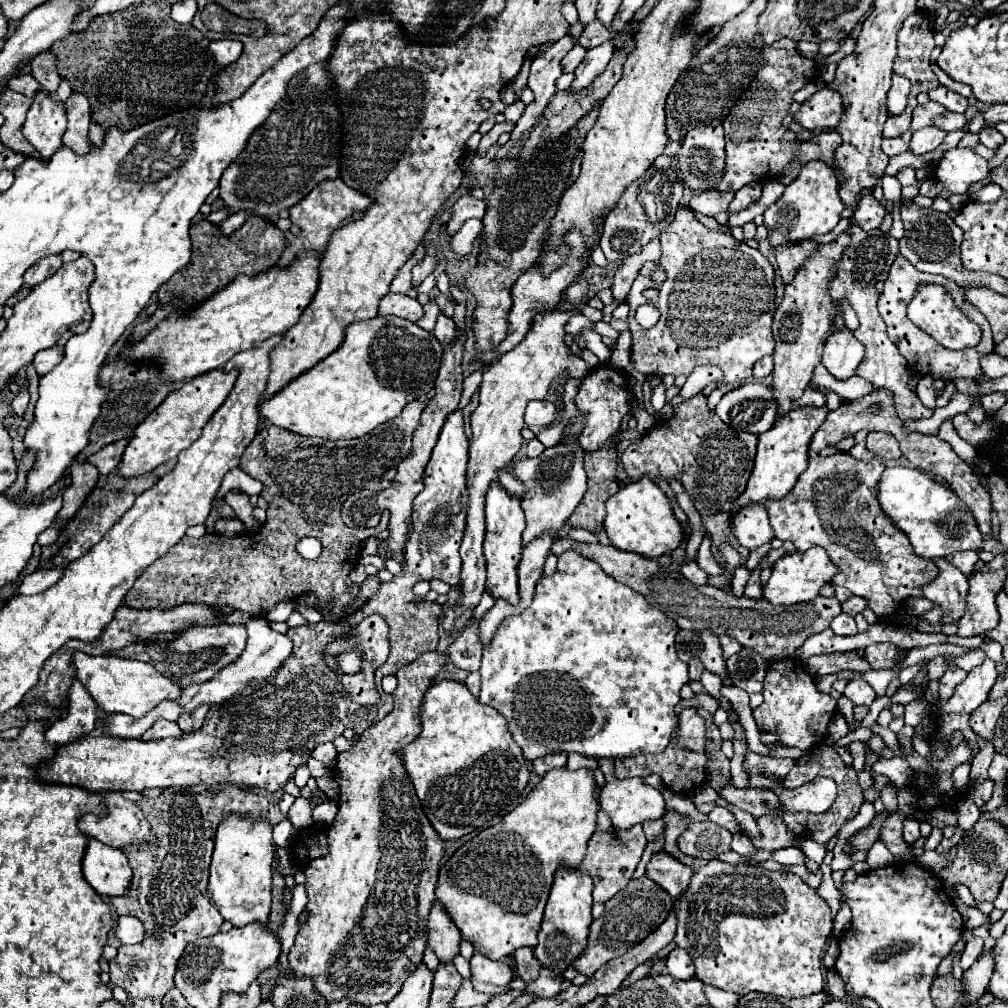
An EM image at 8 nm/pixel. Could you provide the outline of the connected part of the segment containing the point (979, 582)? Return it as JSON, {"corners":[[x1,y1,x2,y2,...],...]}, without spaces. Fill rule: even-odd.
{"corners":[[983,565,977,573,969,577,967,611,959,621,959,637,985,635,999,623,999,611,995,605,997,593,1003,589,1007,573,1003,569,995,571]]}

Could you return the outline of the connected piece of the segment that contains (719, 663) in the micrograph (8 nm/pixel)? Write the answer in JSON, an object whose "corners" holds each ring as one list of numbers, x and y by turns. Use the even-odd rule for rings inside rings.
{"corners":[[699,631,699,637,703,641,703,653,701,653,701,661,705,665,705,669,713,671,715,675,719,675,721,679,725,679,727,669,725,669,725,661,721,657,721,645,719,639,715,635,711,635,711,631]]}

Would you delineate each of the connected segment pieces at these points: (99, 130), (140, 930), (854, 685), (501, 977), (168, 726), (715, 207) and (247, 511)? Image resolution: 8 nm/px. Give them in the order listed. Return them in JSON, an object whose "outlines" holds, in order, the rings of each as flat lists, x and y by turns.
{"outlines":[[[91,122,89,127,89,139,90,141,97,147,100,147,103,144,103,138,105,135,105,131,101,125]],[[119,917,115,935,119,937,119,941,121,941,123,945,135,945,135,943,141,943,141,941,143,941,145,927,143,927,143,923,139,923,139,919,135,919,135,917]],[[851,679,843,691,847,699,851,699,855,705,871,705,875,699,873,687,865,679]],[[477,951,471,957,471,975,475,981,485,981,493,985,509,985,511,981,511,967,505,961,493,961,487,959,485,955,479,955]],[[161,719,161,721,157,721,151,729,147,729,141,739,143,739,143,741,153,741,153,739,165,739,165,737,179,737,181,733,183,733,183,731,179,729,177,723]],[[711,189,711,191,705,191,705,193,701,193,701,195,693,195,691,201,689,201,689,207,691,207,693,211,699,211,699,213,703,213,703,215,713,217,713,215,729,209,729,203,731,203,733,195,735,195,733,191,729,191,729,193,719,193,719,191,713,191,713,189]],[[229,491,227,497,225,497,225,503,227,503,229,507,233,507,235,517,243,521,243,525,247,527,247,531,257,531,257,529,259,529,259,523,253,519,253,507,251,507,251,503,249,503,249,495]]]}

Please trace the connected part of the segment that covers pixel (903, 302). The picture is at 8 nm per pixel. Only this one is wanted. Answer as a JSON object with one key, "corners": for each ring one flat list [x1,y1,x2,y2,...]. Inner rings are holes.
{"corners":[[897,255,893,265,891,265,891,271,889,271,889,279,885,281,885,291,881,293,879,297,879,315,883,317,885,325,887,325,887,335,889,339,899,347,901,355,909,361,909,367,911,371,915,373,935,373,935,375,945,375,949,373,951,379,955,377,971,377,971,379,977,379,981,377,981,365,979,365,979,359,987,353,991,353,995,349,995,343,991,339,991,327,987,325,987,319,983,317,983,313,975,307,971,307,971,303,965,301,965,289,961,287,955,287,955,283,951,283,949,279,939,279,939,275,931,275,931,273,921,273,917,271,903,255],[925,281,925,283,939,283,943,285,947,291,951,291,953,299,955,299,955,305,965,313,965,315,971,315,971,319,975,323,979,323,979,327,983,329,983,337,981,337,981,343,973,349,967,349,967,351,951,351,951,349,945,349,943,345,939,345,935,339,931,339,929,335,923,335,923,331,919,327,915,327,909,317,907,317,907,305,911,301,911,297,915,295,915,287]]}

